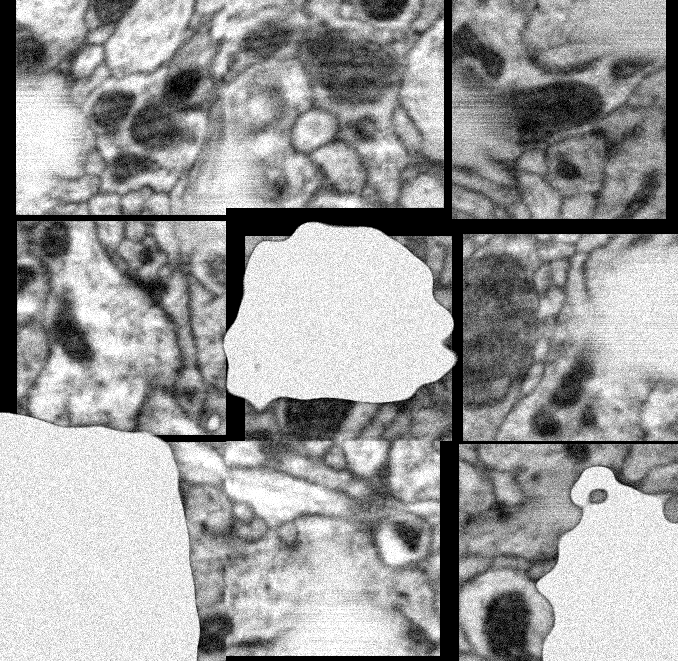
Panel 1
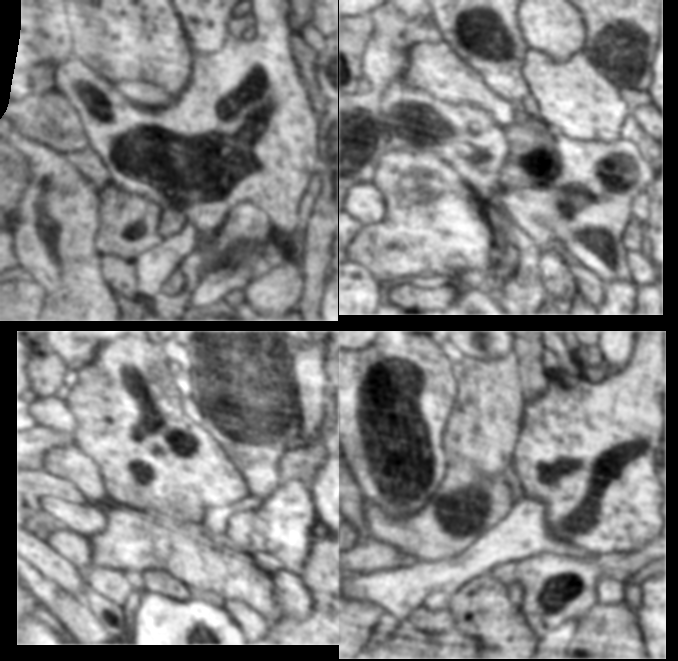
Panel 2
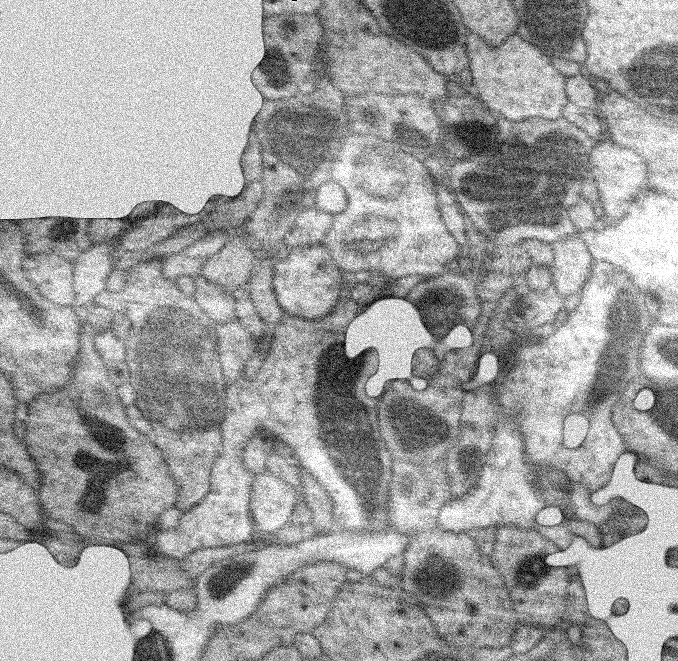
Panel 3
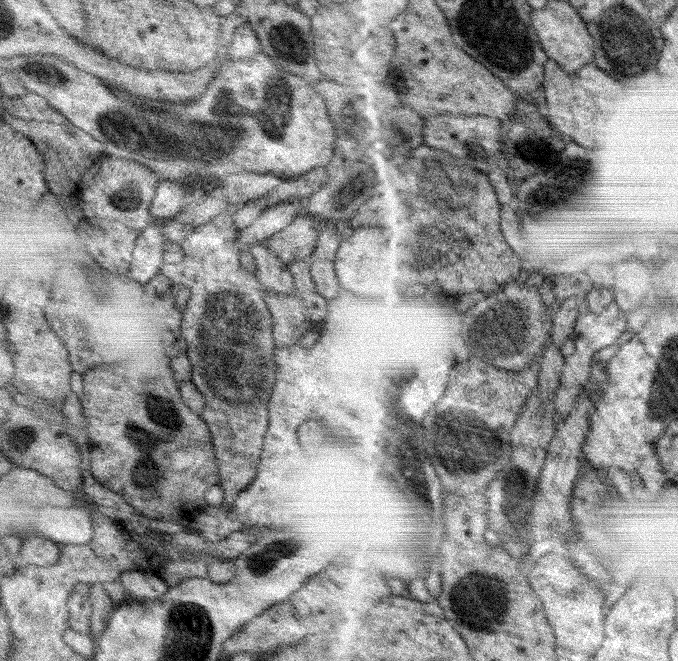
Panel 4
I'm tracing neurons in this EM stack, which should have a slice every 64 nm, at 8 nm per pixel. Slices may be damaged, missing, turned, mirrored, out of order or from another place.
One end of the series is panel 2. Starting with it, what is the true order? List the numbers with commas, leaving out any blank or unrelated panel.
2, 1, 3, 4

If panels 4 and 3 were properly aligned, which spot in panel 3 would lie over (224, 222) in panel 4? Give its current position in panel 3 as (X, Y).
(162, 247)

